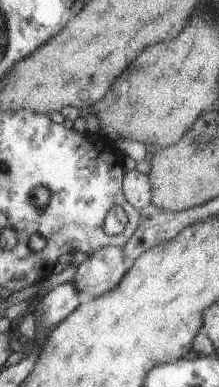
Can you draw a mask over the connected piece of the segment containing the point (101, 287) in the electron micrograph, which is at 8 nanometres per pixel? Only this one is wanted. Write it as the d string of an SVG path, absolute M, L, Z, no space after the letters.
M104 246L78 264L74 281L83 294L96 299L116 289L129 268L131 263L124 255L122 247Z

